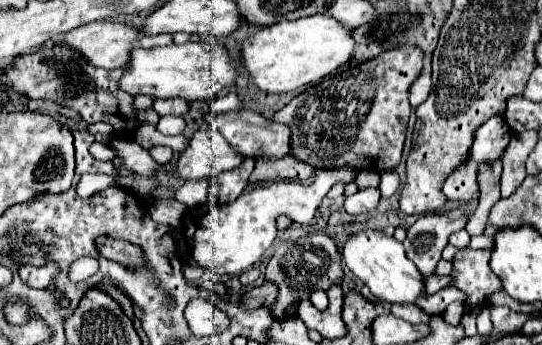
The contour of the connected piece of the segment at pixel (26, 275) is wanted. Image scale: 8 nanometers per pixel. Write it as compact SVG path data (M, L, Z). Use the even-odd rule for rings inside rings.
M48 262L42 268L36 266L20 266L20 278L24 284L32 286L32 288L48 288L52 278L58 274L58 266L54 262Z

